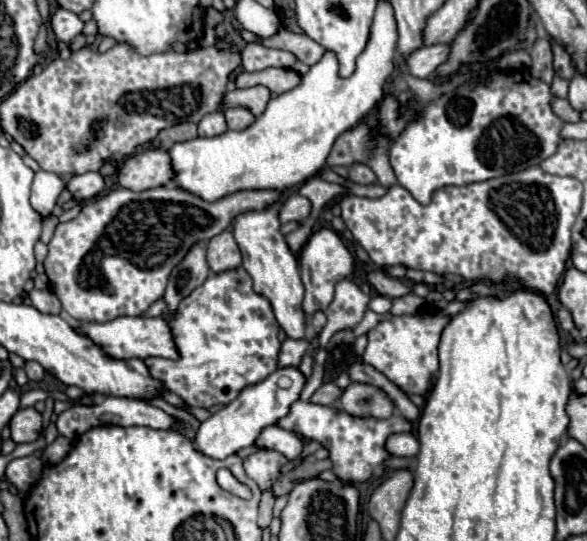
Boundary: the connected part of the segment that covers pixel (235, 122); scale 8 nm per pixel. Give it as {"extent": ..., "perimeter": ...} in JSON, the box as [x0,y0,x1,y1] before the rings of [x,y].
{"extent":[225,108,253,130],"perimeter":[[[229,108],[225,110],[225,120],[227,120],[227,128],[229,130],[245,130],[245,126],[249,126],[253,122],[253,114],[249,114],[249,110],[245,108]]]}

